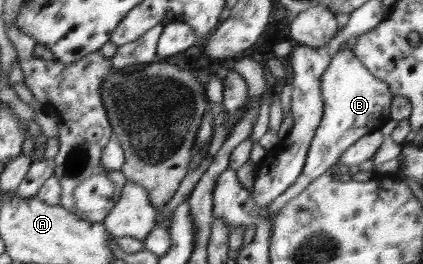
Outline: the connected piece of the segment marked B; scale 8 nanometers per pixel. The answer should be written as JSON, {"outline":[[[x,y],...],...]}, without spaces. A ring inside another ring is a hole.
{"outline":[[[343,47],[331,59],[330,65],[320,77],[320,94],[324,101],[323,117],[312,138],[308,159],[293,188],[271,202],[270,214],[278,212],[278,208],[282,208],[286,202],[302,192],[320,174],[330,171],[330,167],[335,165],[340,154],[358,138],[380,132],[391,121],[391,103],[394,95],[384,81],[370,74],[370,71],[354,56],[352,50]]]}

